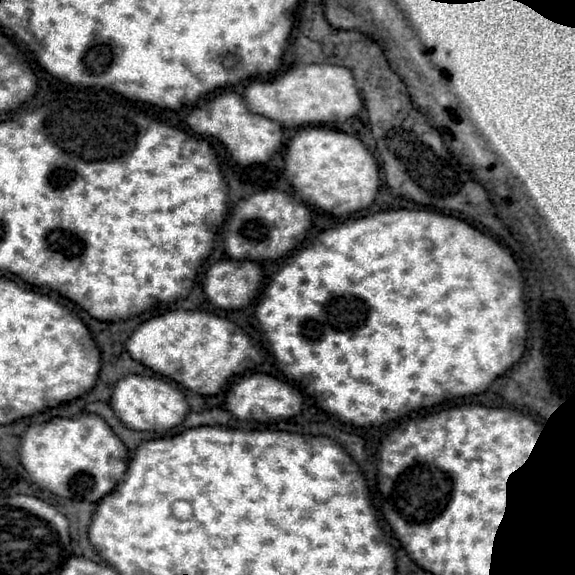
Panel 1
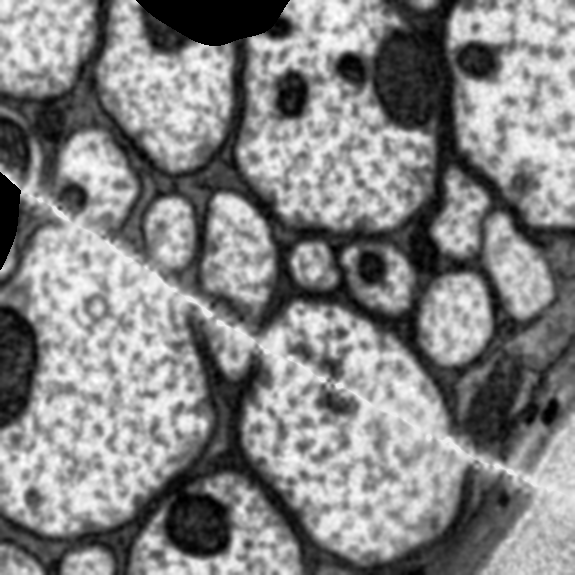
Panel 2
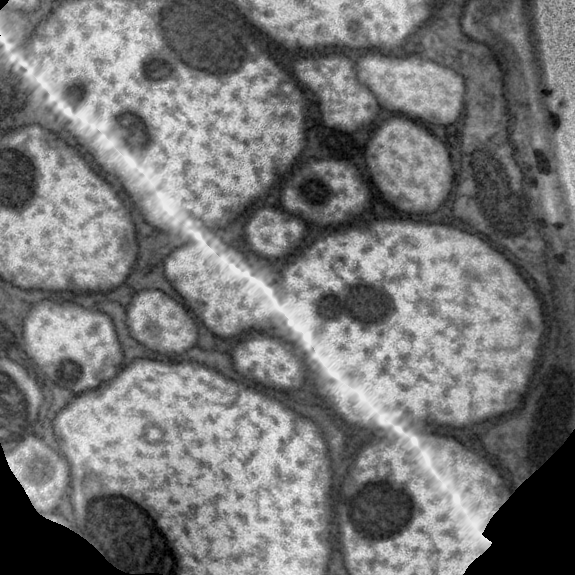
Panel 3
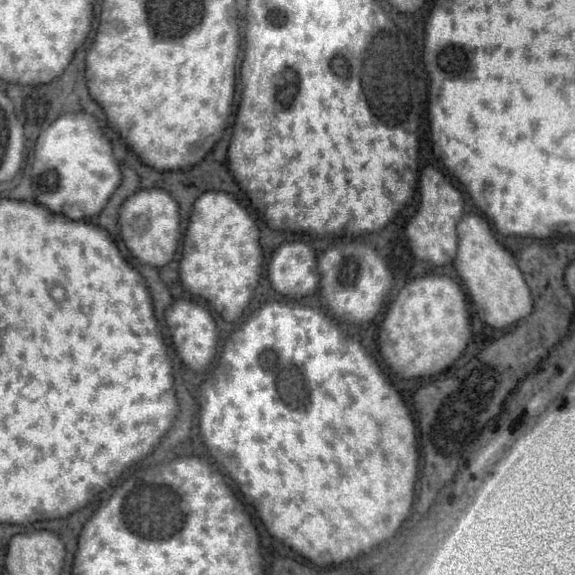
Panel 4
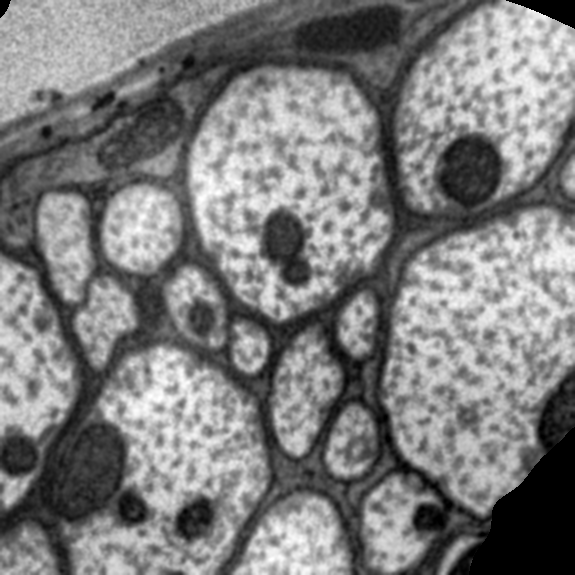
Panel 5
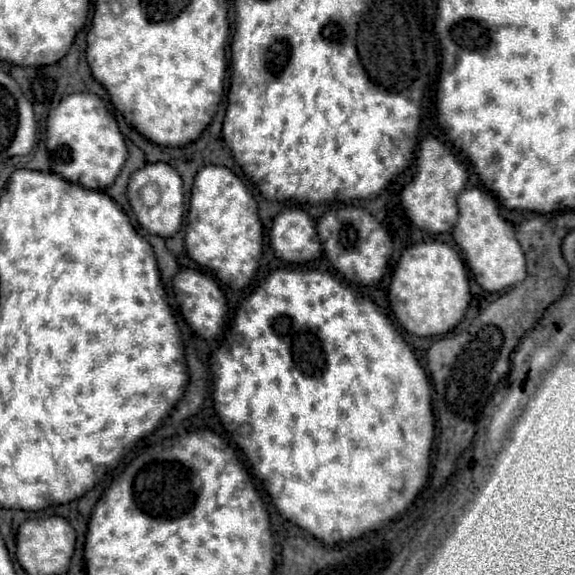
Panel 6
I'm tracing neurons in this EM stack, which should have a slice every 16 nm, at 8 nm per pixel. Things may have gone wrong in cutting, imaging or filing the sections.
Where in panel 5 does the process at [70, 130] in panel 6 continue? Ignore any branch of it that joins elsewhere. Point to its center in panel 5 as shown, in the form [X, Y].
[400, 519]

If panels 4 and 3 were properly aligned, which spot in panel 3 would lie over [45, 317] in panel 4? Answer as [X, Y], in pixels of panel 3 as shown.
[162, 459]

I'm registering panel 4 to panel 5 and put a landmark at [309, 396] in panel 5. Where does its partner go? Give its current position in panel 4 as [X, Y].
[212, 252]

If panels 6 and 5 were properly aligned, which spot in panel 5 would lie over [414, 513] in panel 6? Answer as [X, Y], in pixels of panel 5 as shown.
[258, 56]

